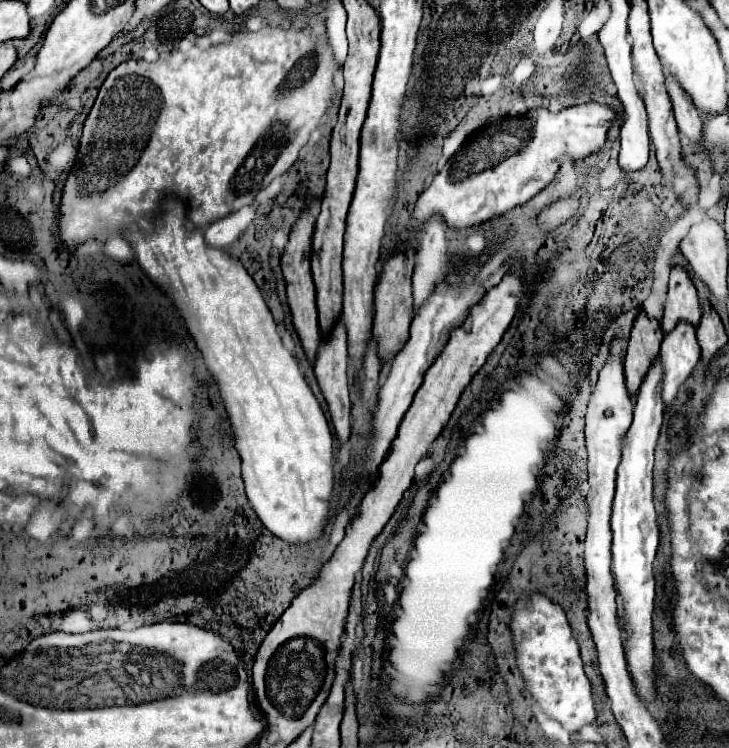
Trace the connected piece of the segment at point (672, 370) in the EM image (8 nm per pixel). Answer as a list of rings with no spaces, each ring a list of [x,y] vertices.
[[[678,324],[674,332],[666,334],[660,348],[662,362],[662,402],[670,410],[676,402],[680,386],[690,378],[694,366],[700,360],[700,346],[696,340],[696,330],[690,324]]]

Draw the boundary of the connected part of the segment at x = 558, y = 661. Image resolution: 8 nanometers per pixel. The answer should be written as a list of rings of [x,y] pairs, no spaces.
[[[532,592],[528,600],[518,602],[510,628],[516,644],[516,662],[524,676],[526,688],[534,696],[536,704],[550,716],[550,719],[539,719],[539,723],[541,721],[547,727],[556,722],[557,732],[560,731],[560,724],[568,728],[568,732],[576,732],[590,724],[596,718],[592,686],[584,674],[580,648],[562,606],[550,602],[542,594]]]

